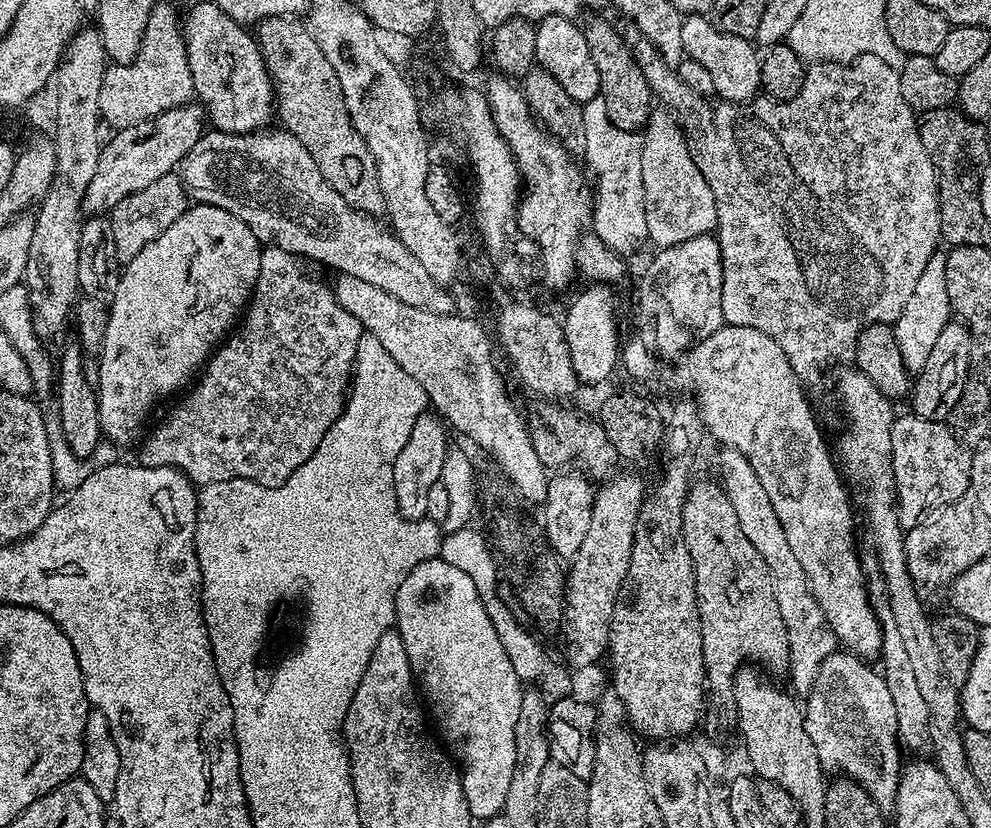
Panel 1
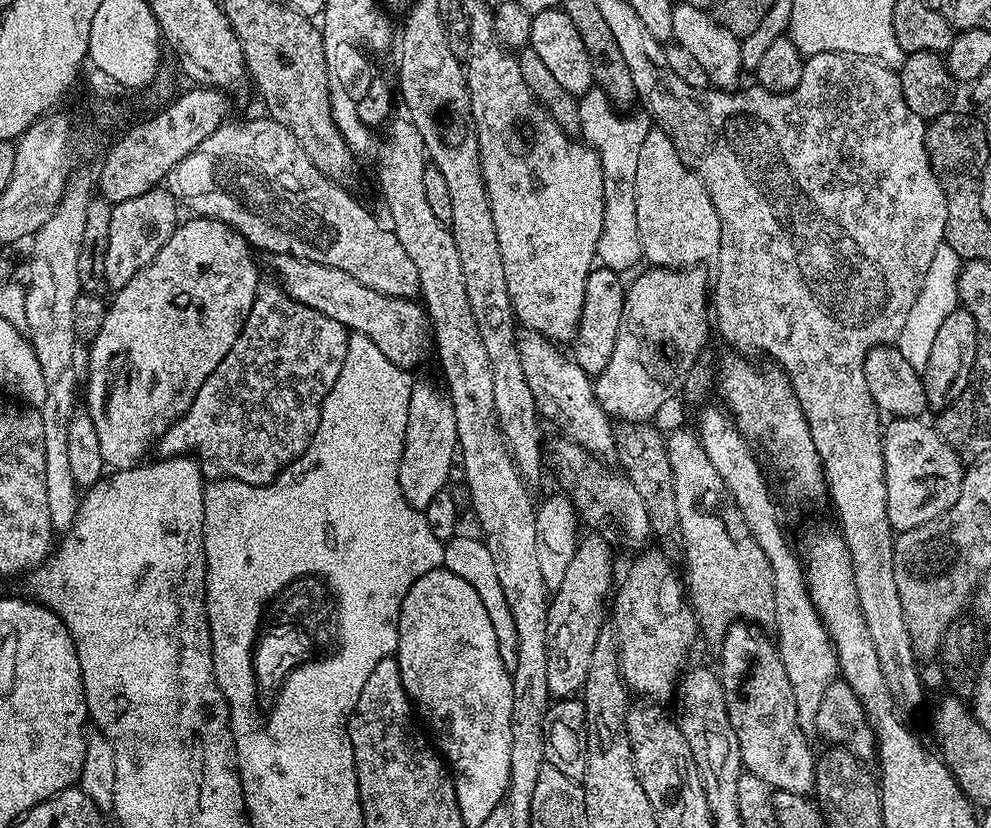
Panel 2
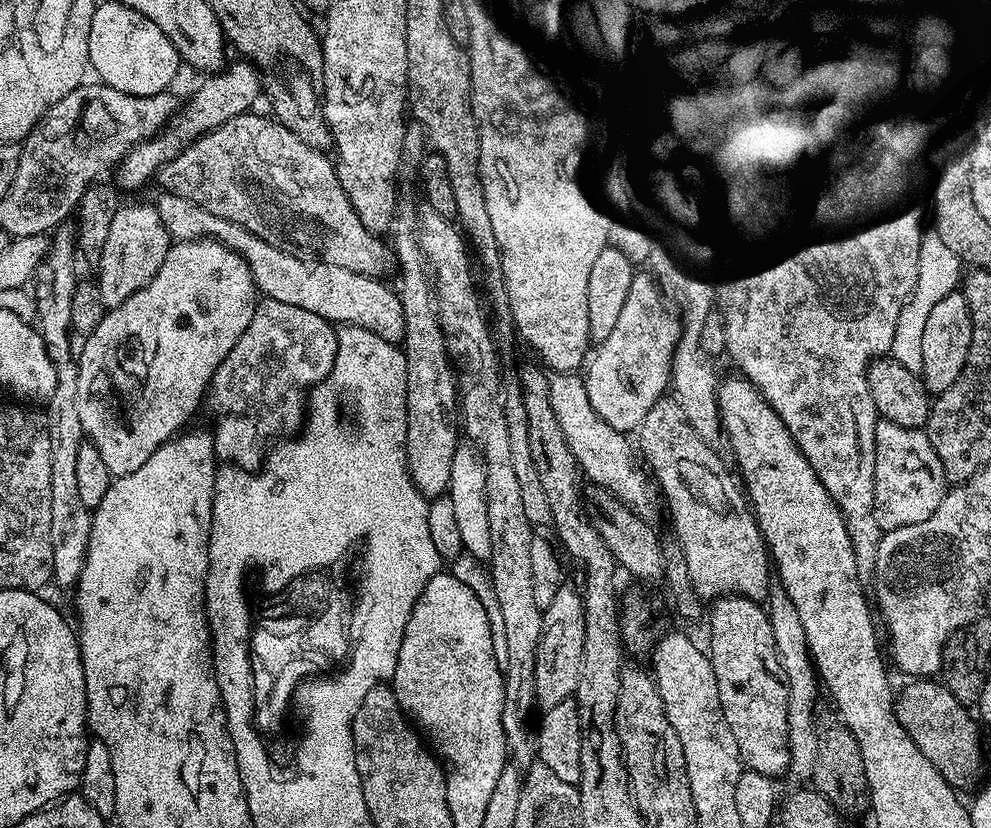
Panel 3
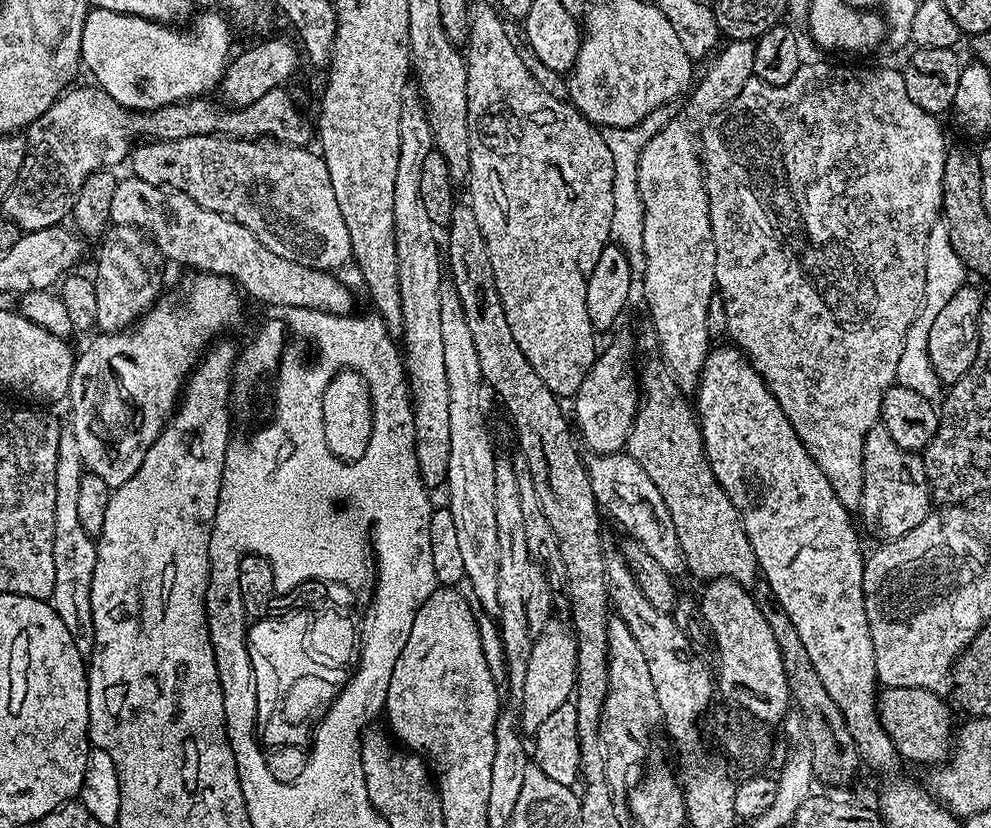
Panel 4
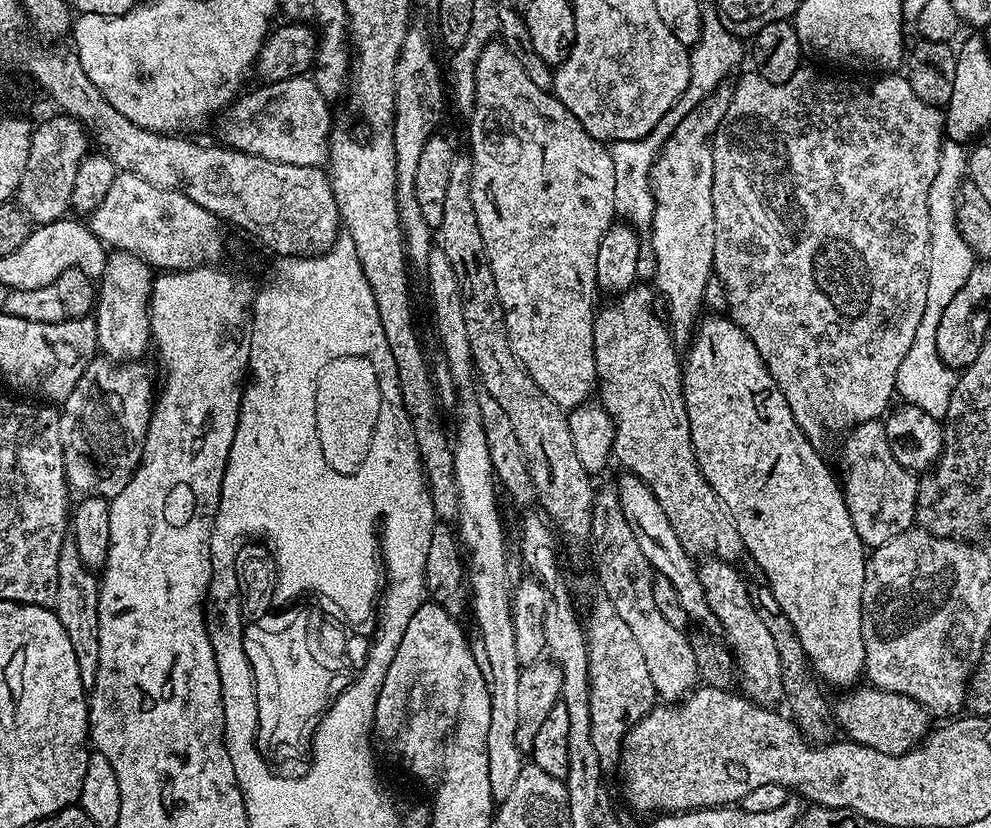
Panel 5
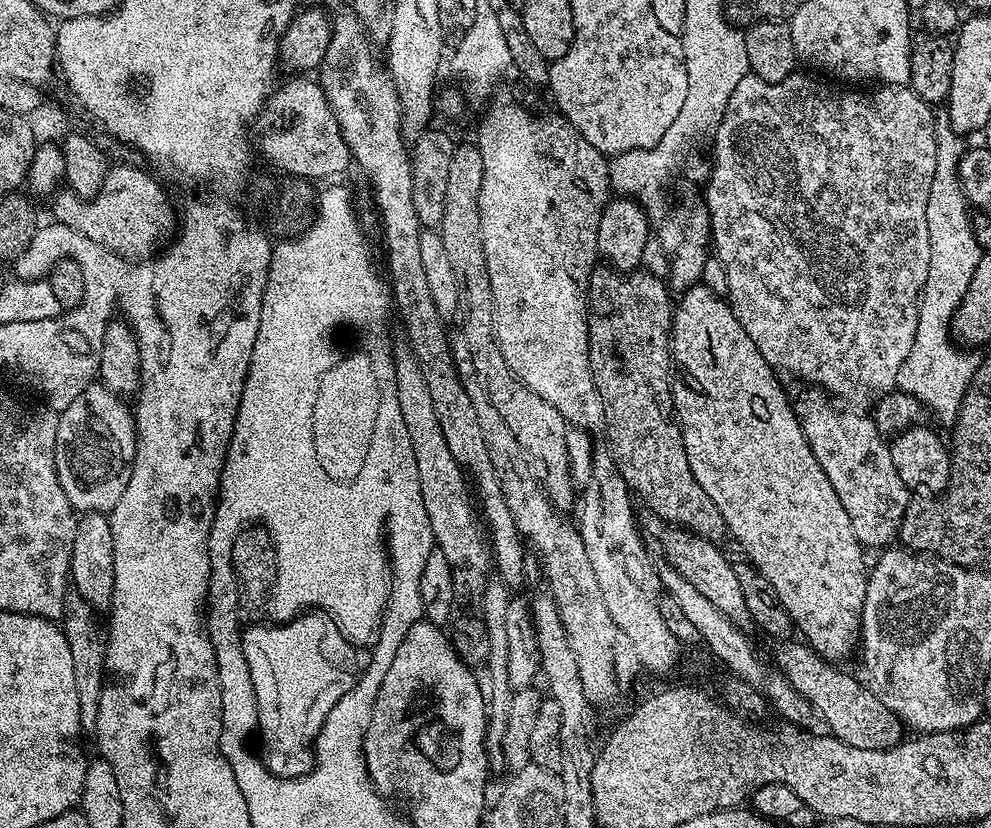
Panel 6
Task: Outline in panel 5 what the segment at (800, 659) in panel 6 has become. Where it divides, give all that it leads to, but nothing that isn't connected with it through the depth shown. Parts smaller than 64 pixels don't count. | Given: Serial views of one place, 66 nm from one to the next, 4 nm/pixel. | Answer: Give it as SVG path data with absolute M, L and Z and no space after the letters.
M856 686L847 694L841 696L844 697L840 701L837 699L834 704L836 722L839 731L841 733L845 732L848 735L845 737L851 743L876 748L882 754L901 756L915 748L929 735L928 719L930 719L930 713L927 708L923 708L921 704L914 702L914 698L906 698L902 694L894 694L893 692L883 692L880 688L871 686Z

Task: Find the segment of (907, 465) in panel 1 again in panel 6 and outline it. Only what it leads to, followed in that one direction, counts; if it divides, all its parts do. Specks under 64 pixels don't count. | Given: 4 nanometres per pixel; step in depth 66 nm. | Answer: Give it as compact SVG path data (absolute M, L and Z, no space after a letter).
M804 386L801 389L794 396L796 417L800 419L810 450L814 450L814 458L818 458L818 466L822 466L826 478L830 478L830 486L834 486L834 494L838 494L838 502L842 502L850 518L850 526L854 526L858 542L868 550L880 550L891 545L899 537L903 516L910 505L910 489L902 482L902 478L898 478L898 470L894 470L889 441L880 433L871 415L859 416L856 412L843 412L835 408L832 405L835 404L833 397L815 386Z

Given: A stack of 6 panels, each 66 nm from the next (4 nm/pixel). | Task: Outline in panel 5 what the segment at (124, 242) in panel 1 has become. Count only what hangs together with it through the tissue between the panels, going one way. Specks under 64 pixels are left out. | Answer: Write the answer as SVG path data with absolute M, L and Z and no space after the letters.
M112 250L96 290L96 347L108 358L140 358L150 346L150 301L154 269L129 252Z

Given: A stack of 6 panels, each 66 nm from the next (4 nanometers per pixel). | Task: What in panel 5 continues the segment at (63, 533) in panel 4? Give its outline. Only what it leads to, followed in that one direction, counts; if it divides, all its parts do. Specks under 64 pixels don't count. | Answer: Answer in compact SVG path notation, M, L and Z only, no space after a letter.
M71 538L64 541L58 556L58 598L54 611L58 622L70 637L70 647L78 662L78 674L82 674L82 686L92 689L98 674L98 594L100 582L93 569L88 568L78 558L78 546Z

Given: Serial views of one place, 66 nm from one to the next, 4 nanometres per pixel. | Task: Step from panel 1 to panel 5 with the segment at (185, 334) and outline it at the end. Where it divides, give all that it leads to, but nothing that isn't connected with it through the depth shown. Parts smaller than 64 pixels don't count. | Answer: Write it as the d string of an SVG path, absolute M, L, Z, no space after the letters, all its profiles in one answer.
M94 358L86 366L82 378L78 378L78 386L74 386L72 393L62 401L60 429L64 447L64 477L75 491L77 488L84 496L104 497L104 488L108 488L108 480L104 480L104 476L133 476L140 464L154 407L152 376L147 366L140 363L144 362Z

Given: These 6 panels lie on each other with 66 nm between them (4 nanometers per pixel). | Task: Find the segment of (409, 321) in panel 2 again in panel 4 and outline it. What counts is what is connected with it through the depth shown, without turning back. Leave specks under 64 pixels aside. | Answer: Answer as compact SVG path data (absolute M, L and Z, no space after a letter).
M131 174L125 176L125 180L123 177L117 183L114 198L110 198L108 215L111 223L139 228L150 237L165 261L185 264L188 270L226 276L254 299L273 304L281 310L317 308L320 312L342 317L353 311L352 292L336 277L339 275L323 268L302 266L298 262L290 262L290 258L274 254L274 250L262 246L262 242L258 242L246 226L238 226L238 222L222 214L214 214L214 210L206 210L206 206L198 206L198 202L194 202L194 198L186 198L186 194L150 186L150 182L142 182L142 178Z

